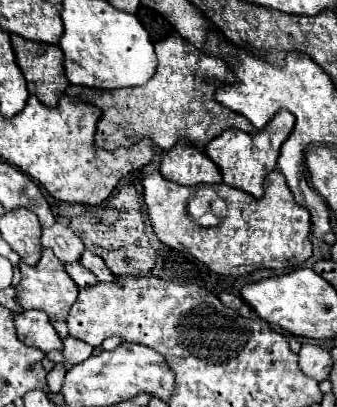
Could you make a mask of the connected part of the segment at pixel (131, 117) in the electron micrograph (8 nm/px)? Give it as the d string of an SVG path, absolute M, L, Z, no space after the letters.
M171 34L155 42L155 54L159 58L157 72L143 86L121 88L121 90L95 90L71 84L65 90L65 94L91 102L103 112L101 120L97 122L95 146L105 150L115 150L121 146L131 146L139 142L143 136L147 136L161 150L173 148L179 138L189 140L199 150L205 150L205 146L227 128L237 128L247 134L257 134L257 128L245 116L215 102L213 100L215 88L203 82L205 76L215 76L225 82L233 80L231 70L225 66L225 62L221 62L221 58L207 56L199 48L193 48L189 40L181 38L179 34Z

